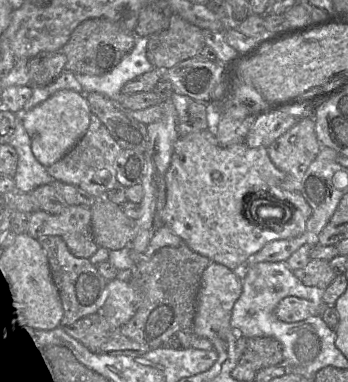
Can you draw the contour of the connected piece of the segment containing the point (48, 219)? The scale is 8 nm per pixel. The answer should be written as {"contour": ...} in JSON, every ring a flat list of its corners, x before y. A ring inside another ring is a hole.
{"contour":[[67,206,58,214,45,211,31,213,26,233,38,239,43,236,60,236,77,257,89,259,99,246,91,230,91,207]]}

